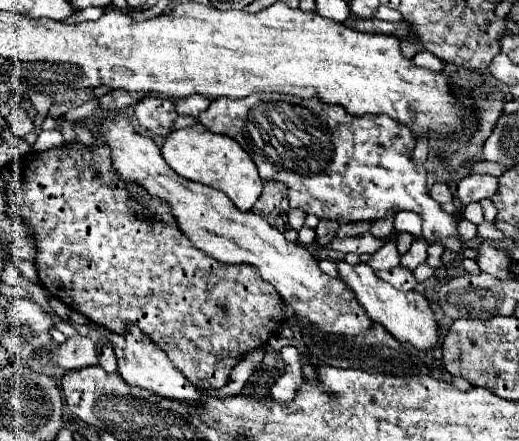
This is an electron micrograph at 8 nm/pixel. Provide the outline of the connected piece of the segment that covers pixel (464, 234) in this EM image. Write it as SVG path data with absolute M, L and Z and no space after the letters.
M460 219L460 223L458 223L458 231L460 231L460 239L462 241L470 241L470 239L474 239L476 237L476 225L474 223L470 223L468 219Z

